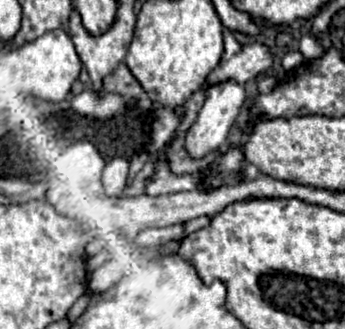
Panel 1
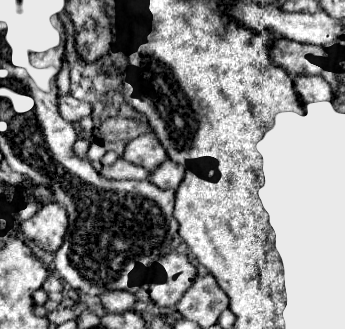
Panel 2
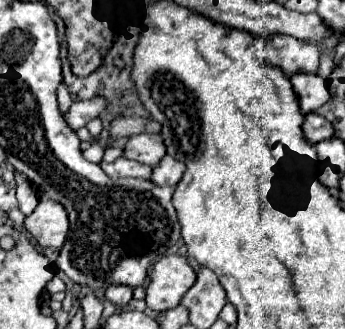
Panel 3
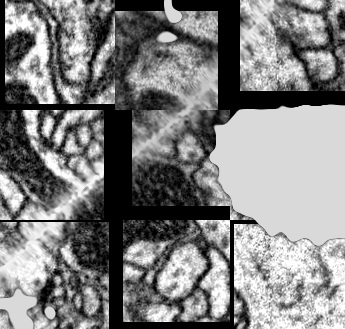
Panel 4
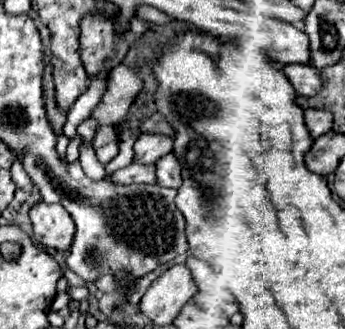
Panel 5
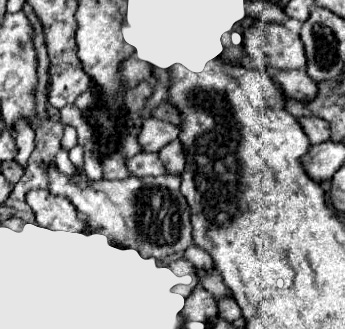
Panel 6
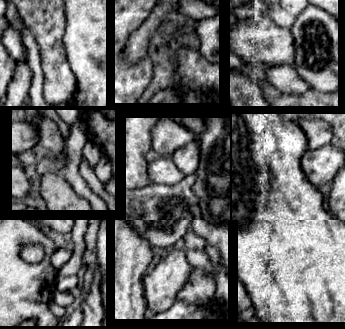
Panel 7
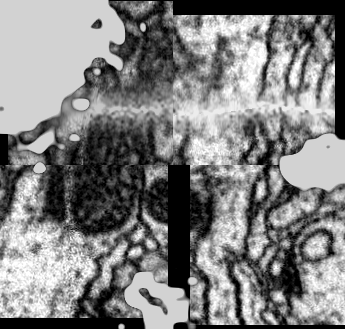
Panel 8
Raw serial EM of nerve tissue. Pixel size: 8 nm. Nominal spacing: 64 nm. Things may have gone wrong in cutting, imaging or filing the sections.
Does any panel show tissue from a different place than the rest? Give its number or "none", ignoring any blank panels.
1

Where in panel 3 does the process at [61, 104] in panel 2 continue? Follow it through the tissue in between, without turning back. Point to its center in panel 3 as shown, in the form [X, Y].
[81, 113]

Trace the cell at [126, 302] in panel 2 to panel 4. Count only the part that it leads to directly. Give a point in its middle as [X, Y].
[129, 274]

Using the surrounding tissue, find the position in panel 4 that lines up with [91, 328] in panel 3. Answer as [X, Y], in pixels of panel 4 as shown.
[90, 325]

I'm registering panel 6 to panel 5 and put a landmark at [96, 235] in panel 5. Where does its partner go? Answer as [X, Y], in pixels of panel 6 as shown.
[97, 227]

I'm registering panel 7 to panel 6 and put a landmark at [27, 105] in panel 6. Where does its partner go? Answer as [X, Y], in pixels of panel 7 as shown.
[18, 101]

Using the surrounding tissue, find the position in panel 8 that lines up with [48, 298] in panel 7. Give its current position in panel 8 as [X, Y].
[296, 297]

